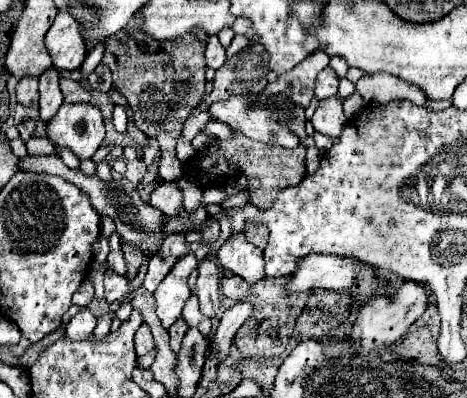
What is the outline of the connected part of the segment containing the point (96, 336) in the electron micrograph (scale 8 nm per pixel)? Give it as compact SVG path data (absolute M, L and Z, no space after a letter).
M107 314L107 316L101 316L101 318L97 320L97 328L95 328L95 332L93 332L93 340L101 340L103 336L109 334L111 318L113 318L113 314Z

